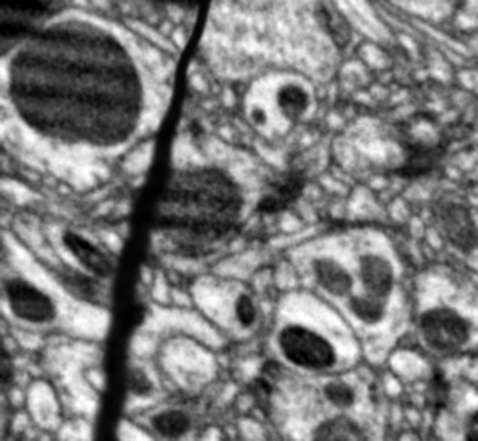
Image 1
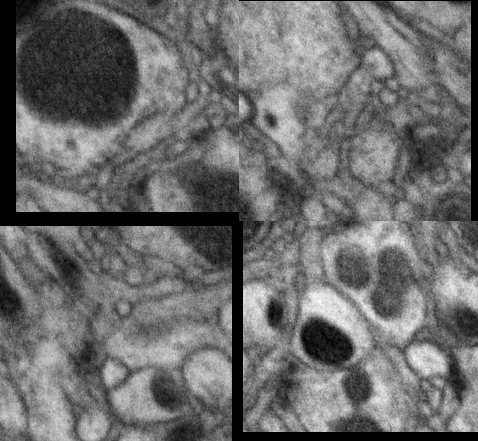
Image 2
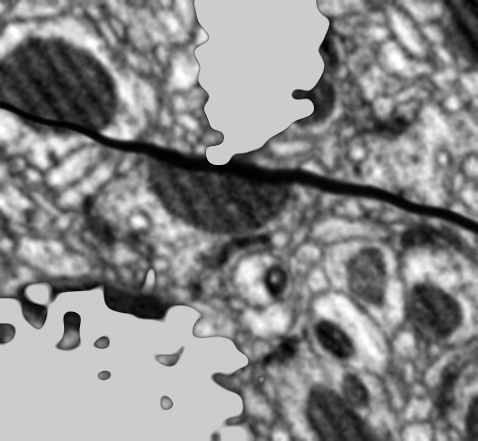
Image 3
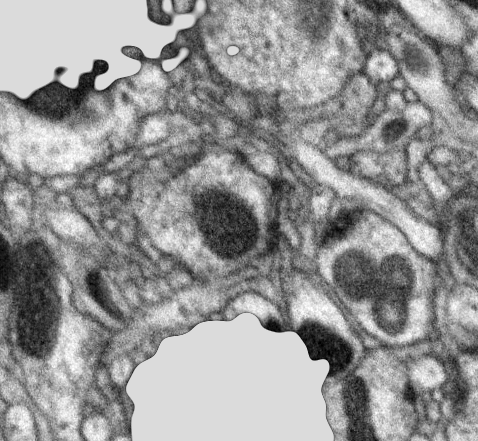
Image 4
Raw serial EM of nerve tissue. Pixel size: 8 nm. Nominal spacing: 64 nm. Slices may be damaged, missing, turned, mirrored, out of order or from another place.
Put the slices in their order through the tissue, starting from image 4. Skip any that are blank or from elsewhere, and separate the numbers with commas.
4, 2, 1, 3

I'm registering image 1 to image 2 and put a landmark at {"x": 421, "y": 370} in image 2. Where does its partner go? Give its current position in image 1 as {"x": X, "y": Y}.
{"x": 406, "y": 376}

